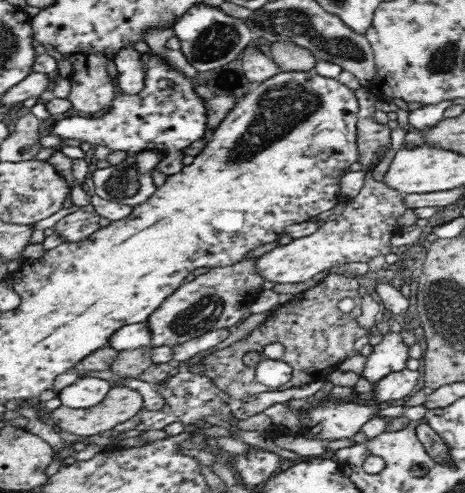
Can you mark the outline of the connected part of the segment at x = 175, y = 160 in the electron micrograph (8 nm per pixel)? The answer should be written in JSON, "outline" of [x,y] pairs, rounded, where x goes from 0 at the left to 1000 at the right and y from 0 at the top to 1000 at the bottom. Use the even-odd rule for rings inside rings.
{"outline":[[[329,108],[327,114],[303,110],[303,118],[318,144],[312,181],[280,197],[254,197],[243,219],[219,233],[127,241],[101,258],[101,276],[187,286],[273,314],[310,302],[348,304],[357,308],[357,318],[340,331],[335,345],[357,357],[381,351],[396,337],[389,333],[394,302],[434,282],[445,262],[445,223],[437,201],[415,181],[428,170],[422,162],[402,164]]]}

